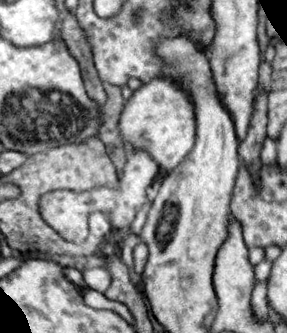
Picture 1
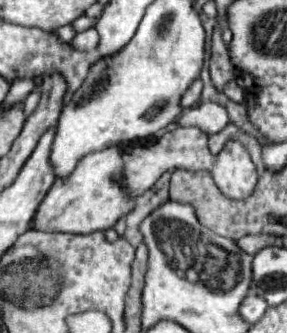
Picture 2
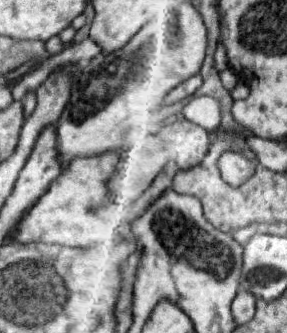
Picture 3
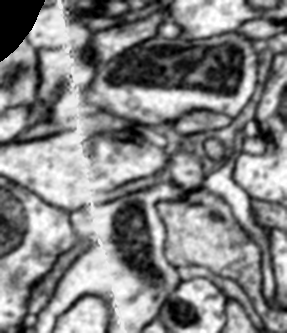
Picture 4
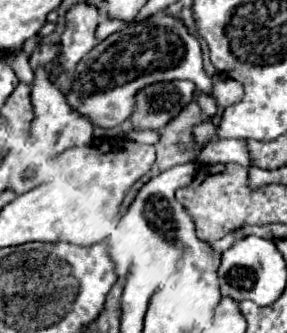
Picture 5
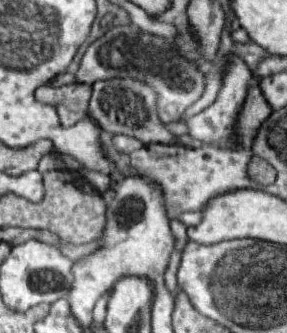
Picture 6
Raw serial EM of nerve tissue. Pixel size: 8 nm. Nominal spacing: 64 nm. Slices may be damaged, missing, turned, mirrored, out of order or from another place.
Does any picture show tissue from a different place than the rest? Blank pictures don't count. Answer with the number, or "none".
none

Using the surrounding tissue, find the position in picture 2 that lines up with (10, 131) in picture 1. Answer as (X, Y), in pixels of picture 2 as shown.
(244, 268)

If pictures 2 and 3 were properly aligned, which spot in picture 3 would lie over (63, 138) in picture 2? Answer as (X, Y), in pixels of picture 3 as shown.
(61, 148)

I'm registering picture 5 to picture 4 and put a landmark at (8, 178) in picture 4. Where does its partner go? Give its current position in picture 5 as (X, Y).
(32, 241)

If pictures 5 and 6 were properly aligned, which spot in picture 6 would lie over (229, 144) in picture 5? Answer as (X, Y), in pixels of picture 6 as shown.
(53, 147)

